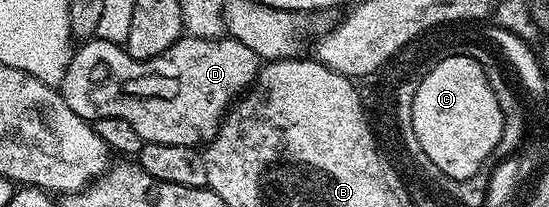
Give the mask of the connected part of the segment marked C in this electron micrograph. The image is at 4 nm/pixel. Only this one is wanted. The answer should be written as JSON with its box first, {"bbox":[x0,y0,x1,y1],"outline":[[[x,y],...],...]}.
{"bbox":[412,54,504,181],"outline":[[[460,54],[438,61],[419,78],[414,94],[412,126],[426,157],[438,166],[438,170],[442,170],[449,181],[465,180],[488,163],[488,156],[502,138],[504,115],[482,66],[478,66],[474,58]]]}

